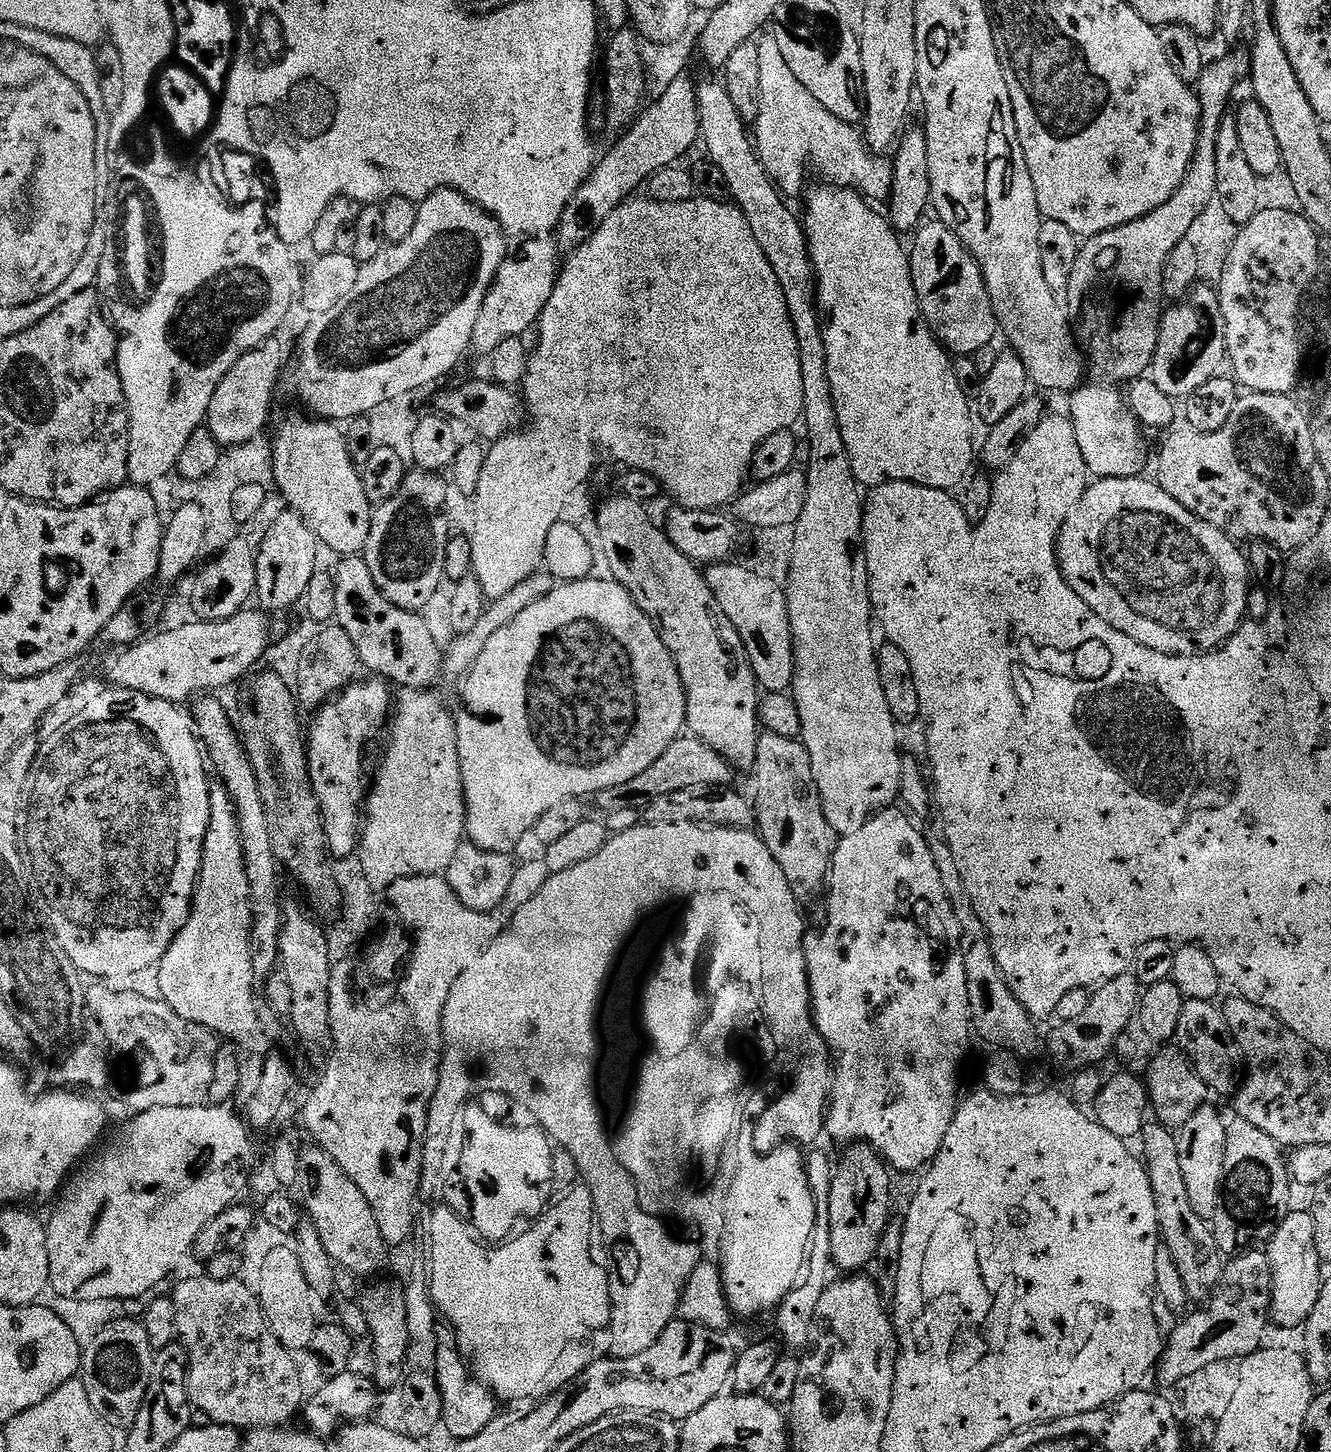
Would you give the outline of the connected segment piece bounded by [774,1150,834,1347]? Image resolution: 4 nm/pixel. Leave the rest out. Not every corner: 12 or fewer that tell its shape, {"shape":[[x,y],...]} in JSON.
{"shape":[[822,1150],[805,1168],[816,1202],[808,1275],[776,1309],[785,1345],[805,1347],[831,1269],[834,1164]]}

